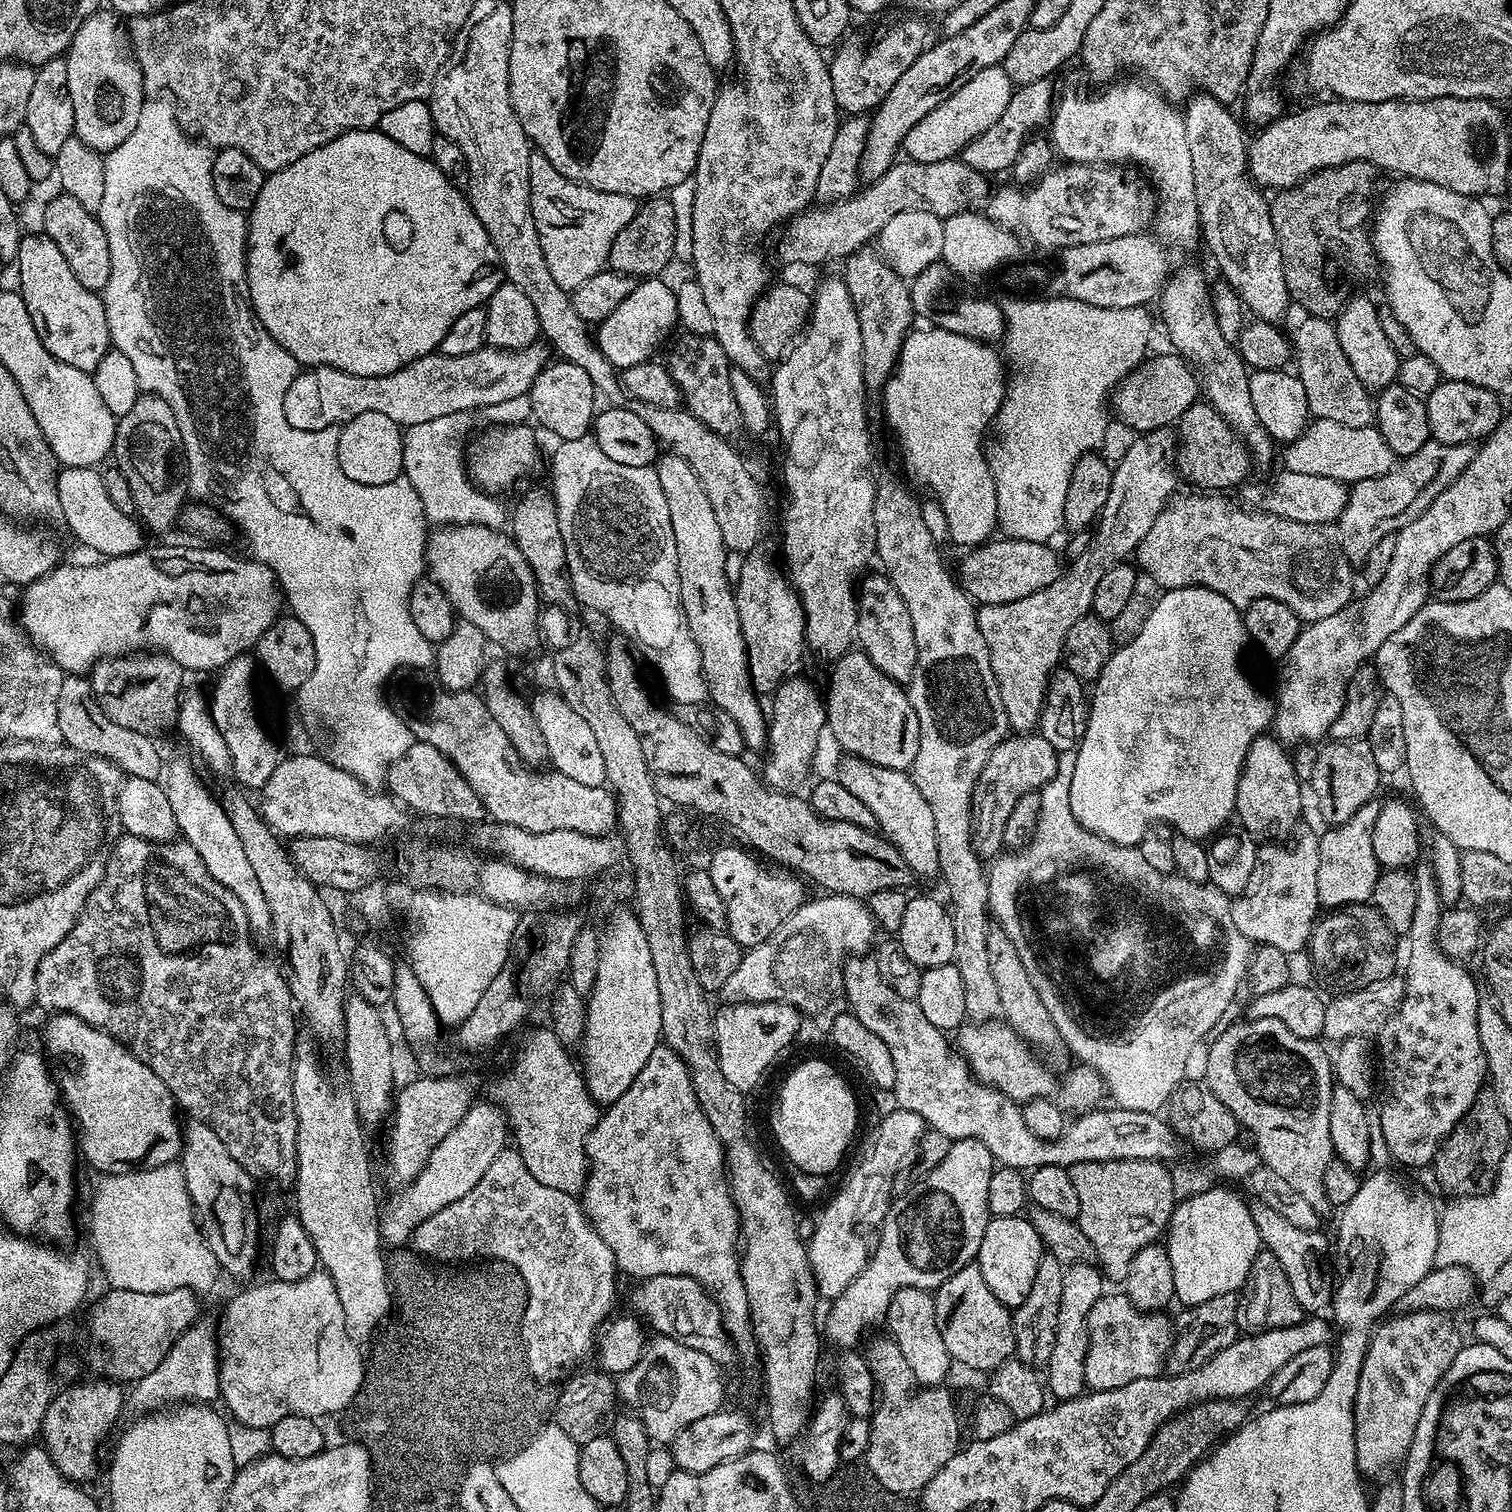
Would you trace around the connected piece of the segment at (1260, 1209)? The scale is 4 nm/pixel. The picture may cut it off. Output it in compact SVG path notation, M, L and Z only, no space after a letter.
M1258 1199L1250 1204L1254 1226L1258 1226L1260 1243L1274 1258L1278 1258L1279 1265L1286 1272L1286 1279L1290 1282L1290 1290L1294 1290L1294 1298L1304 1307L1305 1313L1316 1314L1319 1308L1327 1309L1332 1303L1334 1291L1330 1272L1324 1269L1324 1259L1330 1256L1330 1240L1323 1236L1323 1231L1298 1230L1291 1222L1286 1222L1282 1214L1270 1210Z

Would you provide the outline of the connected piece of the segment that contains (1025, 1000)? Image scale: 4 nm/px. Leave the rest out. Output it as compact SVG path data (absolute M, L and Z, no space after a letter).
M999 926L989 927L986 951L990 957L990 971L994 974L994 983L1002 997L1003 1019L1028 1044L1059 1049L1062 1041L1054 1026L1054 1018L1050 1018L1050 1010L1046 1010L1042 998L1038 998L1038 990L1034 990L1034 982L1030 982L1026 966L1022 966L1022 958L1018 958L1018 950L1014 950L1014 942L1010 942L1006 930Z

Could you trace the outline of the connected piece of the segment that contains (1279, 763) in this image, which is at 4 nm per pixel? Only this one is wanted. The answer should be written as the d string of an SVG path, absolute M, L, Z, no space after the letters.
M1275 735L1260 736L1250 746L1238 778L1235 819L1244 831L1261 832L1268 842L1283 841L1283 836L1295 826L1300 816L1300 780L1286 751L1285 745Z

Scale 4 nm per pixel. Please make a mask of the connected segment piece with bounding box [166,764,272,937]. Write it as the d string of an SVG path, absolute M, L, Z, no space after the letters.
M176 764L166 772L166 791L170 798L170 810L174 810L174 818L179 835L187 840L198 852L198 858L206 866L206 870L224 886L226 890L238 898L242 910L246 910L249 929L257 937L267 937L272 930L270 906L266 906L266 897L262 894L262 886L258 886L258 878L246 858L246 850L242 850L242 842L238 842L238 834L224 813L224 805L208 793L208 788L184 764Z

